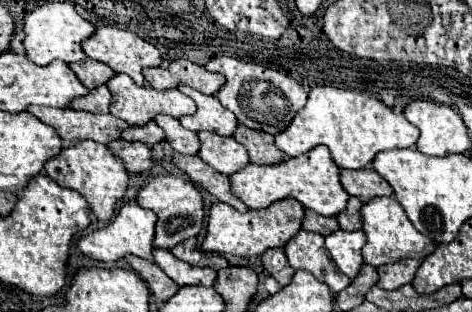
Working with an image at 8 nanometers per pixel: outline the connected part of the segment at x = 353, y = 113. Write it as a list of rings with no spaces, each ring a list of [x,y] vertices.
[[[316,85],[308,93],[304,109],[300,109],[300,113],[296,113],[296,117],[288,123],[288,129],[274,137],[274,143],[288,157],[302,155],[316,145],[326,145],[338,167],[362,169],[370,165],[376,153],[398,147],[414,147],[416,139],[418,129],[408,123],[402,113],[394,113],[382,101],[350,89]]]

